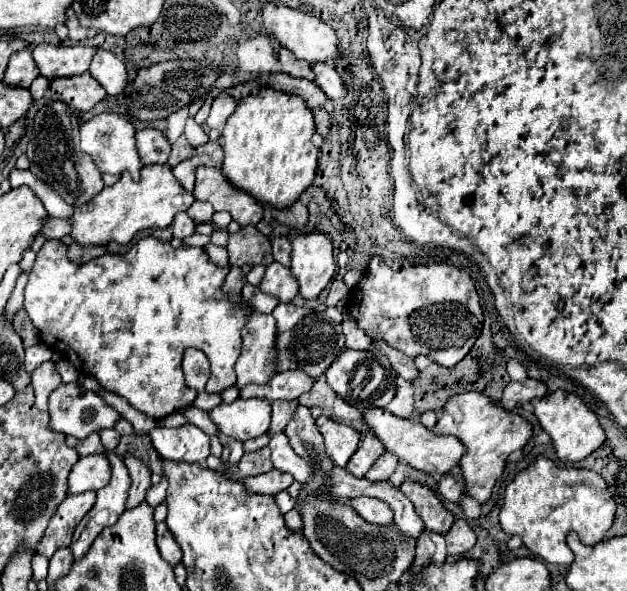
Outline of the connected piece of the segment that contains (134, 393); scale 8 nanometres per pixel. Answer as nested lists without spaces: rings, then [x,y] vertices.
[[[143,237],[139,239],[129,251],[125,253],[105,253],[103,257],[97,257],[97,259],[91,259],[87,263],[73,263],[67,255],[67,245],[61,243],[61,241],[47,241],[43,245],[43,249],[37,253],[37,261],[29,273],[29,283],[25,287],[25,311],[29,315],[29,319],[33,321],[33,325],[39,329],[39,335],[41,335],[41,341],[47,345],[47,347],[55,347],[55,351],[59,351],[67,361],[71,361],[79,373],[85,373],[85,375],[93,375],[101,385],[103,389],[115,393],[115,395],[121,395],[125,397],[131,407],[135,407],[137,411],[153,417],[153,419],[161,419],[165,415],[171,415],[175,413],[177,409],[181,407],[187,407],[195,401],[197,397],[197,391],[195,389],[189,389],[185,385],[185,379],[183,379],[183,371],[181,371],[181,357],[183,357],[183,351],[187,347],[193,347],[193,349],[199,349],[207,355],[209,359],[212,375],[206,383],[207,393],[221,393],[225,391],[227,387],[233,387],[237,377],[235,377],[235,363],[241,355],[241,329],[245,327],[247,323],[247,317],[249,313],[253,311],[253,307],[249,303],[245,303],[243,307],[243,301],[237,301],[237,303],[231,303],[225,293],[223,293],[223,281],[225,281],[225,275],[229,273],[229,267],[219,267],[215,265],[207,253],[201,249],[201,247],[183,247],[183,249],[173,249],[171,243],[163,243],[155,237]]]

